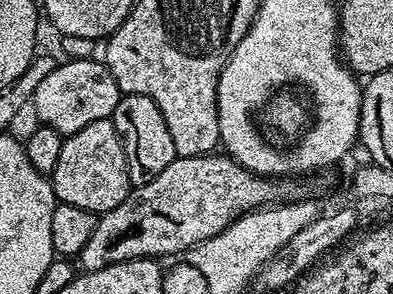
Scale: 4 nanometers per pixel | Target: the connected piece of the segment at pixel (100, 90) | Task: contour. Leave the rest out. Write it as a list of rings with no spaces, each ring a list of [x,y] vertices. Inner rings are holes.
[[[73,59],[70,63],[58,62],[57,67],[47,77],[44,77],[33,93],[31,108],[33,107],[34,113],[37,114],[36,122],[38,124],[55,129],[64,137],[79,133],[79,129],[83,129],[83,125],[91,125],[91,121],[110,118],[121,97],[119,85],[115,81],[115,77],[111,77],[109,68],[105,66],[104,62],[97,60],[96,63],[93,59]]]

